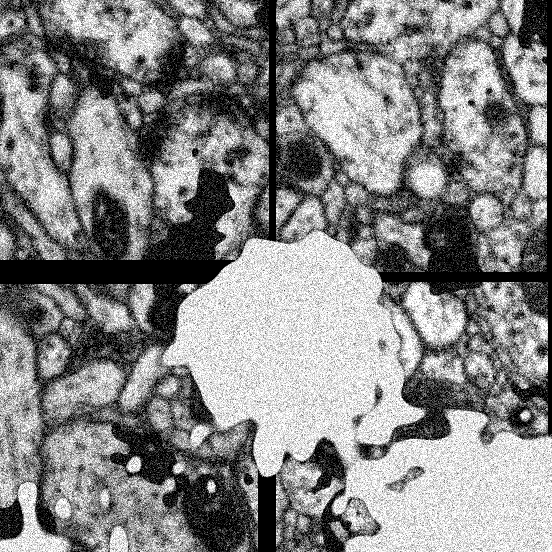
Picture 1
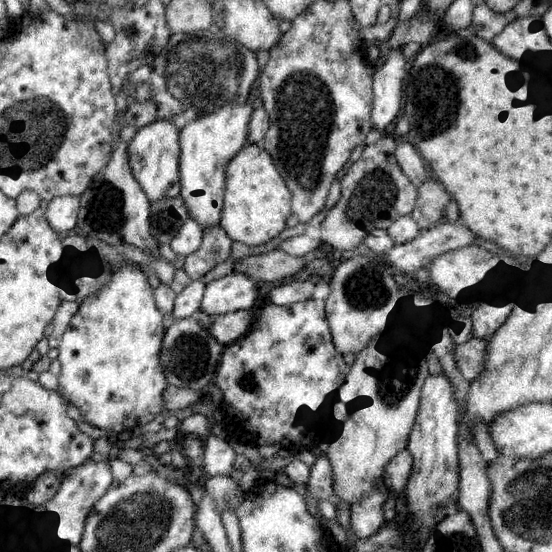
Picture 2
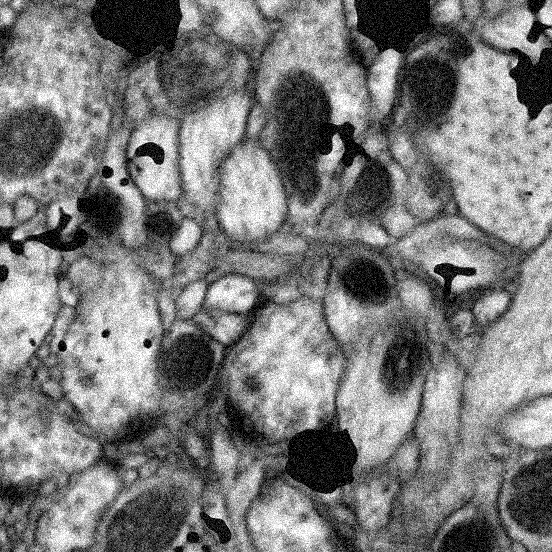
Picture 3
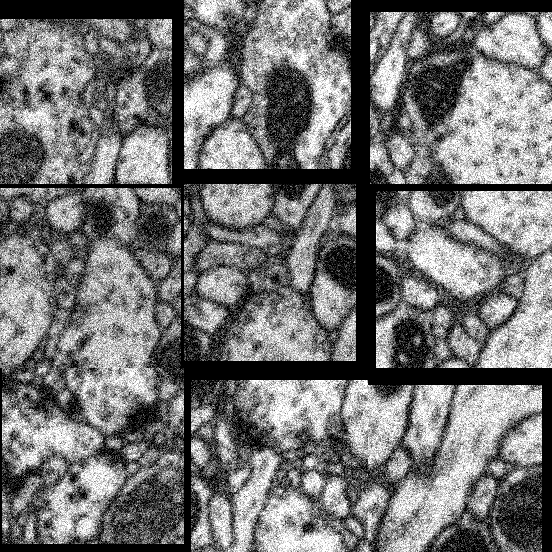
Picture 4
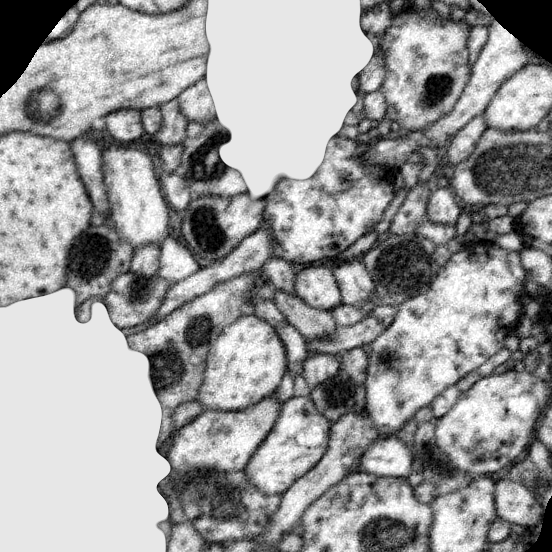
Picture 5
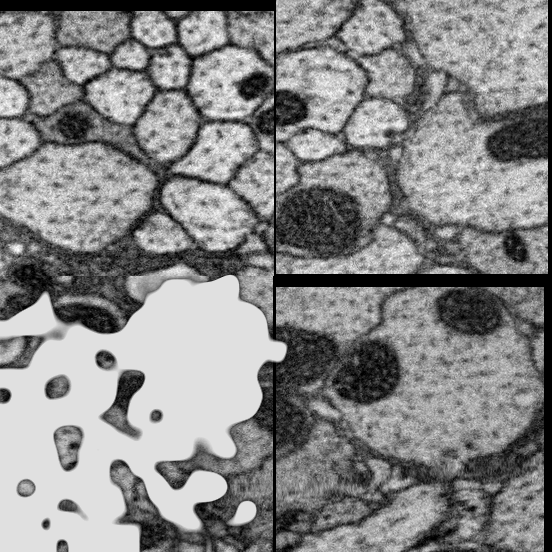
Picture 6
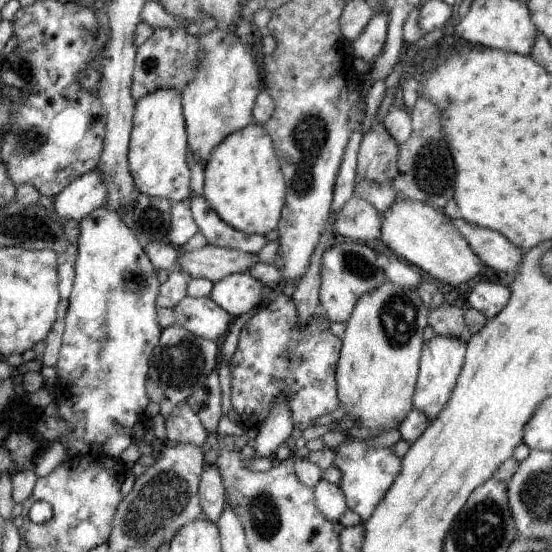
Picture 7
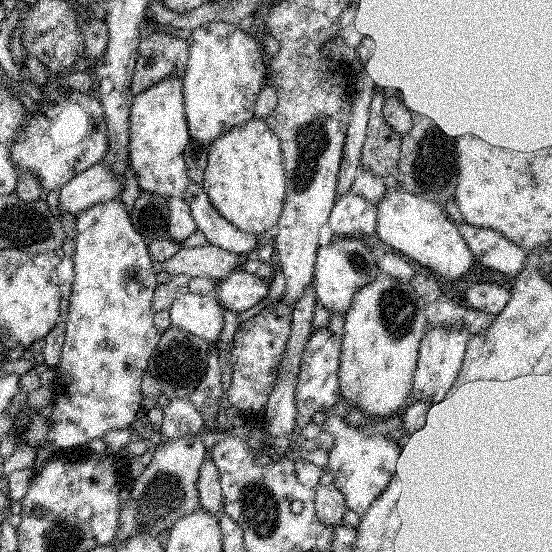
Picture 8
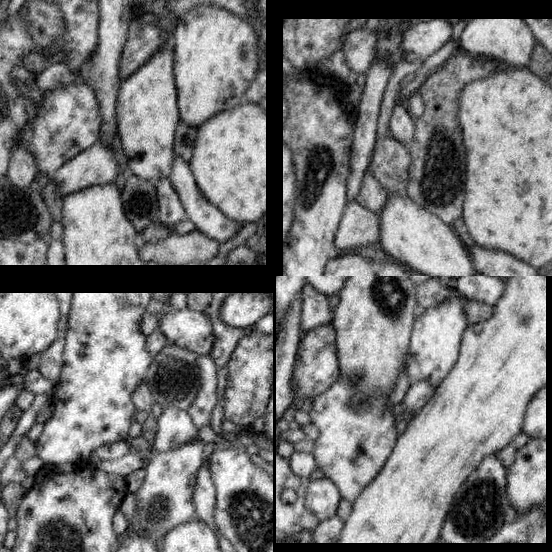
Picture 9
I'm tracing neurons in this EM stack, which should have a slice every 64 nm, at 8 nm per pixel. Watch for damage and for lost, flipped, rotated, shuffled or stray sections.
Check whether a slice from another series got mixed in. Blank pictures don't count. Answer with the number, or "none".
6

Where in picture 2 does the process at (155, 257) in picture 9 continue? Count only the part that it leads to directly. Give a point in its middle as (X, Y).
(275, 267)

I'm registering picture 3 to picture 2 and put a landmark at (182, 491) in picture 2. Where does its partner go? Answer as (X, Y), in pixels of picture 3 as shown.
(188, 494)

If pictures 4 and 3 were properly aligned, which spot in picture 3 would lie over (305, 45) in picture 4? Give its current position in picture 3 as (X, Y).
(322, 61)

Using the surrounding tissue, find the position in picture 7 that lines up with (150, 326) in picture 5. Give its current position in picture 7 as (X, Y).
(343, 158)

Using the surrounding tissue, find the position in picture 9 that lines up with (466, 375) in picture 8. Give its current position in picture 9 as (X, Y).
(459, 365)

